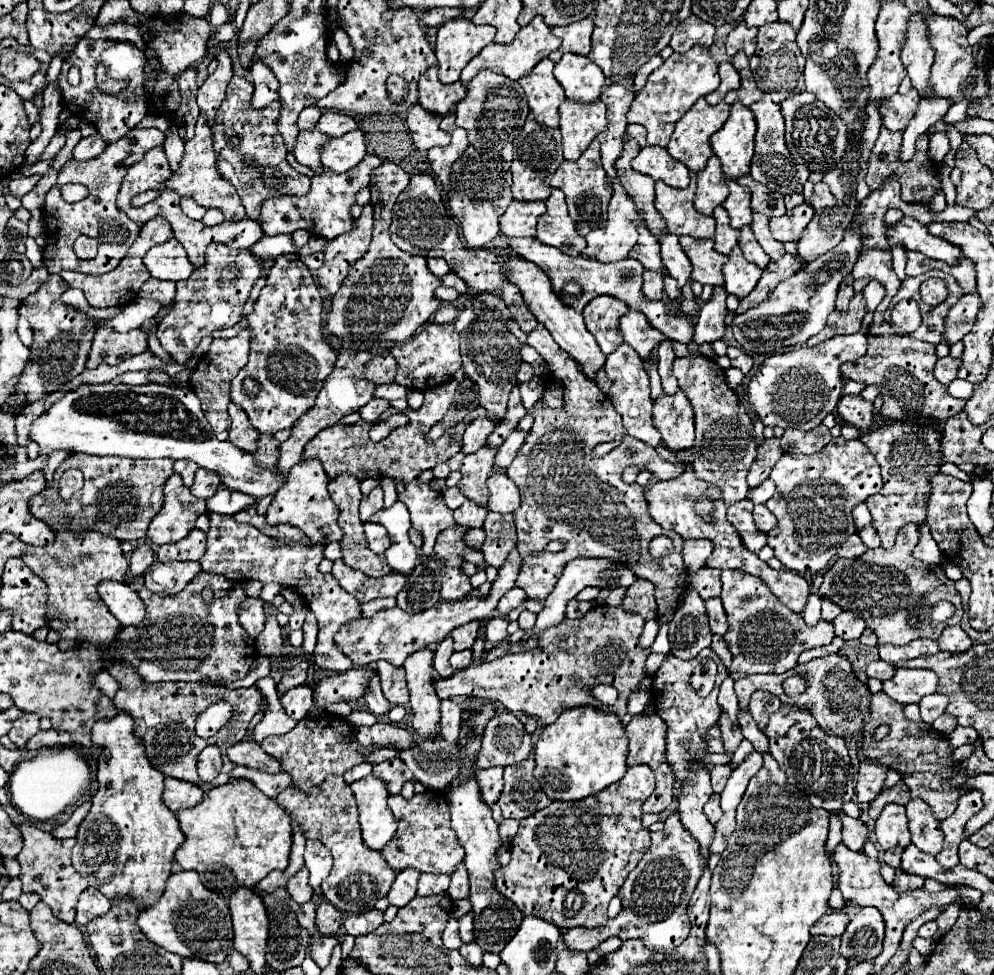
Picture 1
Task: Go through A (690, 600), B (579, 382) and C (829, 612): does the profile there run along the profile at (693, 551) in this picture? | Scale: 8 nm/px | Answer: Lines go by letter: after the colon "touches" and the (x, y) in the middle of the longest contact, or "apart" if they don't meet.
A: apart
B: touches (682, 557)
C: apart

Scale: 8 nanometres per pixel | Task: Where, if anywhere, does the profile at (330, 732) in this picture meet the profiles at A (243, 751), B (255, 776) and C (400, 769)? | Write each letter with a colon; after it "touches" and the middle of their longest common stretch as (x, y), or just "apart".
A: touches (273, 756)
B: touches (290, 776)
C: touches (385, 760)

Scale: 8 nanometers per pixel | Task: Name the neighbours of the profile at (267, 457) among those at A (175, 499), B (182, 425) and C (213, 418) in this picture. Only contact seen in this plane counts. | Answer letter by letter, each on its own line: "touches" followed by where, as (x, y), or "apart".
A: apart
B: touches (258, 466)
C: apart

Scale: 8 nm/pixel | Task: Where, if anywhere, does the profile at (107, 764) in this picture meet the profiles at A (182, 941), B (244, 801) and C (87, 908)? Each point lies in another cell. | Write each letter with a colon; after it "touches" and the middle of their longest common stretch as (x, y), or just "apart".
A: touches (159, 895)
B: touches (181, 832)
C: touches (100, 891)

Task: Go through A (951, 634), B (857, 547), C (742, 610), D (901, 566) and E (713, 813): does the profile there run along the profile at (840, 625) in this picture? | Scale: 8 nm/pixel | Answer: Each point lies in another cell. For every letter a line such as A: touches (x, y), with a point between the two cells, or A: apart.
A: apart
B: apart
C: touches (833, 628)
D: touches (858, 615)
E: apart

